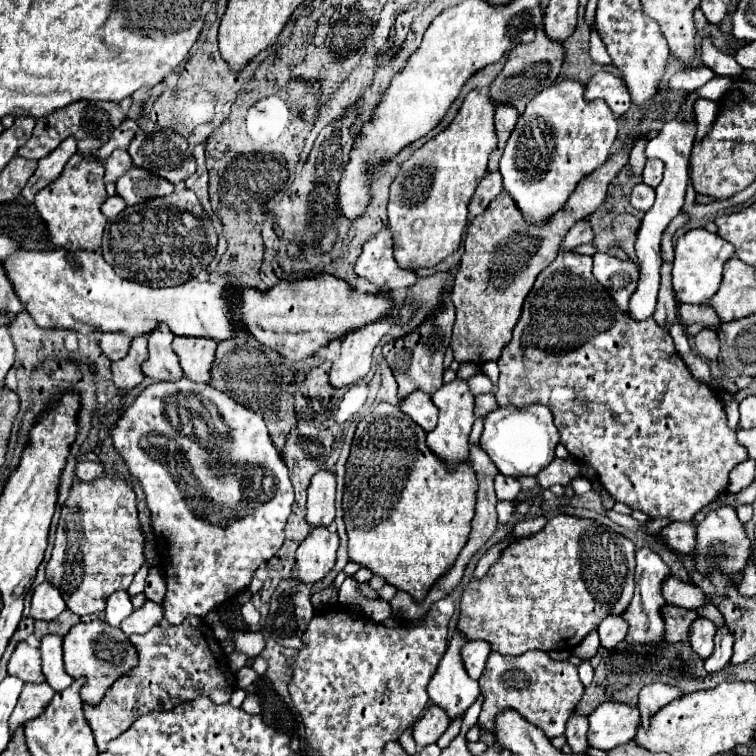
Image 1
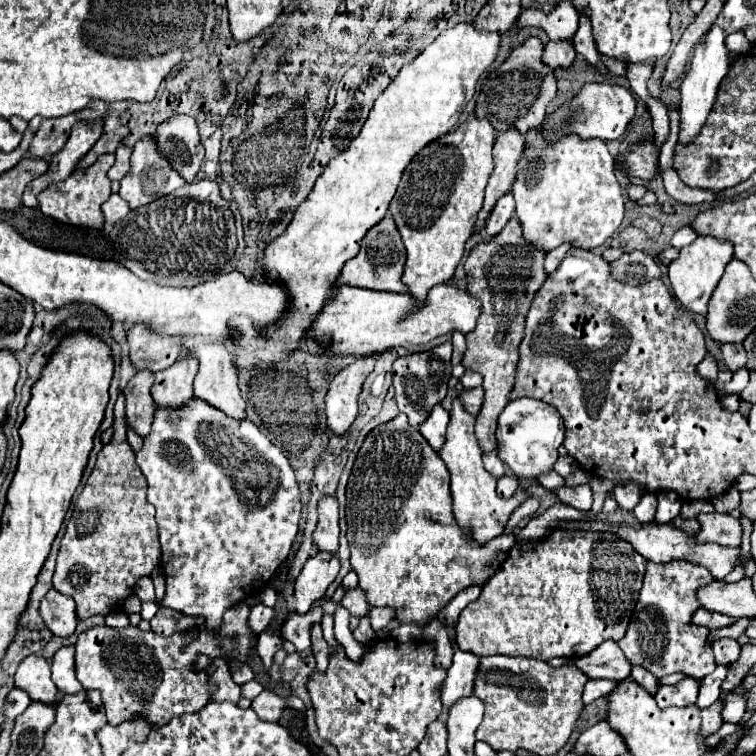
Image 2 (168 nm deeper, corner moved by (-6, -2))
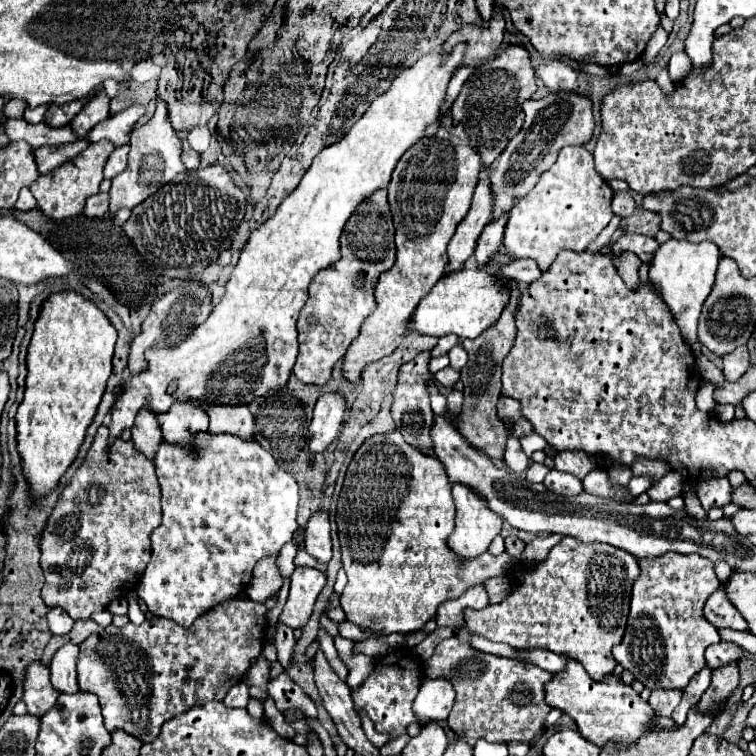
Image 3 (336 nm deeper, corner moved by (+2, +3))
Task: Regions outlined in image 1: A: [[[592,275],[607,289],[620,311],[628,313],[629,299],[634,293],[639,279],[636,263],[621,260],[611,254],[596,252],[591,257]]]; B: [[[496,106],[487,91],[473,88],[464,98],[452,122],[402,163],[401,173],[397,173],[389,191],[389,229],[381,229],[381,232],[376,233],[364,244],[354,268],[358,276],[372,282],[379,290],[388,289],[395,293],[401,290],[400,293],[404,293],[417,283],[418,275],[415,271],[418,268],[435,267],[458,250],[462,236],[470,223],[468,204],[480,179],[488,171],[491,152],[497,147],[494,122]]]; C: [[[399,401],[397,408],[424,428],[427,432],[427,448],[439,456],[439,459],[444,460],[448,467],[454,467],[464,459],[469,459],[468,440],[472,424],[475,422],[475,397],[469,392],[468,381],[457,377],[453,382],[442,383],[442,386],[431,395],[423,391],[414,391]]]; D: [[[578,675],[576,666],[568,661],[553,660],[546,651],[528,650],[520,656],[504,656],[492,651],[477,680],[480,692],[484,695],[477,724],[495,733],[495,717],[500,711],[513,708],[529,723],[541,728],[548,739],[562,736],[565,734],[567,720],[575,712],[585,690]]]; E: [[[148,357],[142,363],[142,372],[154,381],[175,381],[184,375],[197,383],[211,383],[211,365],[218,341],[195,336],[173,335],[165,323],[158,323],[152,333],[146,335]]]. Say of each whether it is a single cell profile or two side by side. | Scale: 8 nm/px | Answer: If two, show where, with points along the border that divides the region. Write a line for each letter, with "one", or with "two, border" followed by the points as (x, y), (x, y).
A: one
B: two, border (389, 229), (395, 260), (402, 267), (410, 267), (414, 271)
C: two, border (430, 395), (429, 397), (438, 411), (438, 415), (435, 425), (427, 433)
D: one
E: two, border (174, 335), (171, 348), (185, 374)

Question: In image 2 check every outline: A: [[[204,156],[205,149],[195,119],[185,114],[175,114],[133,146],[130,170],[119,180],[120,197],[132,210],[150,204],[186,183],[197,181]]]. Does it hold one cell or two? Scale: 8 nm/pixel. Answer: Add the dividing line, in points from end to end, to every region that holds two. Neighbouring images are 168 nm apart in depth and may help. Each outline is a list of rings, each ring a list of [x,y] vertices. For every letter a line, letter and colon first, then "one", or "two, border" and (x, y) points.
A: two, border (155, 130), (155, 142), (160, 152), (187, 182)

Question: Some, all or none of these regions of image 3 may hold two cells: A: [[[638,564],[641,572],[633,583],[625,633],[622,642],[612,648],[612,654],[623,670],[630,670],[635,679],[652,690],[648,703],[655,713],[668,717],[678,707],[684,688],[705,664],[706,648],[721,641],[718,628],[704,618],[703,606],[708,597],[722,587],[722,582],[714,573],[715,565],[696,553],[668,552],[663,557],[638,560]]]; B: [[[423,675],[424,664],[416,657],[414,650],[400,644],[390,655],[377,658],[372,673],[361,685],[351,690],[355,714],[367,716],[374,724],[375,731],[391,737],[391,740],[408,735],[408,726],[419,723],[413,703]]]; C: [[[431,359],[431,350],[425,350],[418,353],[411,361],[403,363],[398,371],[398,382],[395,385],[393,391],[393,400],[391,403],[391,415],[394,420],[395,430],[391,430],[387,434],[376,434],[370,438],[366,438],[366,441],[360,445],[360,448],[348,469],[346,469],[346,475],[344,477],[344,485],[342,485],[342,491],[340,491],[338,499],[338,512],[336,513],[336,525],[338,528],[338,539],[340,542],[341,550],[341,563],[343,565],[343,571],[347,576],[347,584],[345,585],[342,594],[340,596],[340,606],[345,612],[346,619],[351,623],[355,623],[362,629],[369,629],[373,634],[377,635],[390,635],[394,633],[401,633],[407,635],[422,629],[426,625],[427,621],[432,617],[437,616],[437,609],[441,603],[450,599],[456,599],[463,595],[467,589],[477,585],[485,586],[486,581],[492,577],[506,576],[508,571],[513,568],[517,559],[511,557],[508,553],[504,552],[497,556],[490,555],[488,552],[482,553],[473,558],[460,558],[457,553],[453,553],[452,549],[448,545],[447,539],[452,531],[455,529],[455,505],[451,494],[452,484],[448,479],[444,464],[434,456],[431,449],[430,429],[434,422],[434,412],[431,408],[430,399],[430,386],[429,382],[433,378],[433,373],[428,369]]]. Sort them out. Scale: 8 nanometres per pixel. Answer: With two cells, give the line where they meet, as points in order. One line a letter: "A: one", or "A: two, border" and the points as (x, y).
A: two, border (652, 690), (655, 687), (680, 688), (682, 690)
B: one
C: two, border (395, 430), (407, 442), (433, 456)

